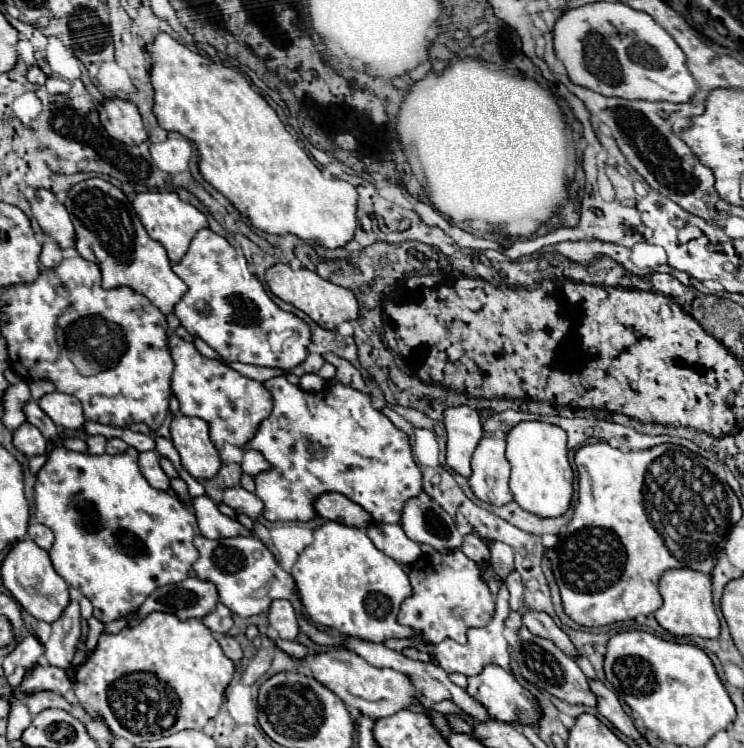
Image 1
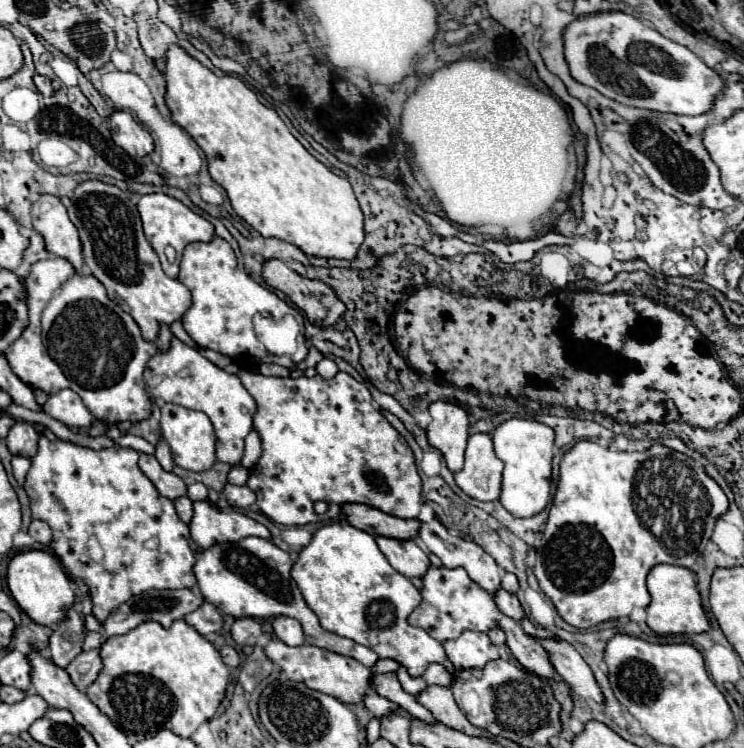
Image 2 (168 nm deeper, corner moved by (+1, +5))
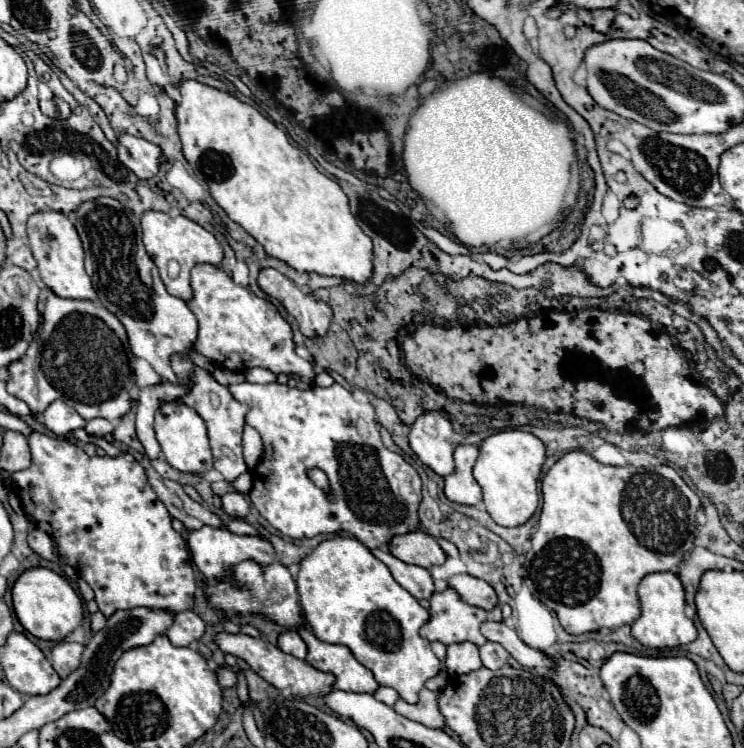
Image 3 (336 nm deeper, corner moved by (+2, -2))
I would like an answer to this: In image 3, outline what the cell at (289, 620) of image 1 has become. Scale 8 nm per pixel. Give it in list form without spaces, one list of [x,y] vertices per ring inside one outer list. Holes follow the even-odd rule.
[[[290,629],[290,631],[282,631],[280,637],[278,637],[278,647],[284,651],[284,653],[290,653],[298,659],[304,659],[306,657],[306,645],[304,645],[304,639],[300,637],[300,633],[296,629]]]

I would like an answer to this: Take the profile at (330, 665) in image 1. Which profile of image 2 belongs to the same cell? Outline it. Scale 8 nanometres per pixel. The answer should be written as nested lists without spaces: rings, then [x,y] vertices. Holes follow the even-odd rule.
[[[269,640],[263,646],[263,652],[275,666],[281,666],[281,670],[287,674],[291,682],[303,682],[307,688],[329,694],[345,704],[361,704],[361,694],[365,694],[369,688],[369,668],[353,658],[321,650],[311,644],[291,648],[285,646],[281,640]]]

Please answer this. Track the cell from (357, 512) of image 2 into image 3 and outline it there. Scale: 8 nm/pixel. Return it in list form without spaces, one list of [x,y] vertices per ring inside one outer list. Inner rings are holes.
[[[420,529],[406,533],[406,535],[396,535],[388,541],[388,549],[394,557],[398,557],[404,563],[420,565],[430,569],[432,565],[444,563],[446,555],[436,543],[436,539]]]

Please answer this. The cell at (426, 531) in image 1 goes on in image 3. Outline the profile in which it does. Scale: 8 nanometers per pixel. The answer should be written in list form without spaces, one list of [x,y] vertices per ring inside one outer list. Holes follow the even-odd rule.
[[[486,641],[480,647],[480,659],[488,669],[500,669],[508,661],[508,657],[510,653],[502,645],[496,645],[492,641]]]

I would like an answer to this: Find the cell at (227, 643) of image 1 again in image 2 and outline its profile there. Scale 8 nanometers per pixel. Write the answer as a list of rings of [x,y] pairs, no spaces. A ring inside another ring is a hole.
[[[229,646],[221,648],[221,658],[223,658],[227,668],[237,668],[239,666],[239,654],[233,648],[229,648]]]

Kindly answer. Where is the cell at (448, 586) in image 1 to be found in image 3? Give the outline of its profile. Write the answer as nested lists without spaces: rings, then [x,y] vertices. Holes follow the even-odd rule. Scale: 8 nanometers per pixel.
[[[446,589],[430,597],[430,619],[420,629],[420,635],[428,641],[440,641],[444,645],[472,641],[484,645],[486,637],[480,633],[480,625],[488,621],[488,611],[476,609],[476,605],[464,605],[456,597],[456,589]]]

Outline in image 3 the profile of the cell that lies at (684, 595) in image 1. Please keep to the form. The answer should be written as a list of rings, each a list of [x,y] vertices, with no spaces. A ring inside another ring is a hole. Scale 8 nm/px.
[[[666,571],[666,573],[650,573],[642,579],[638,585],[638,597],[642,603],[642,615],[638,621],[632,623],[632,635],[644,645],[652,649],[664,649],[664,647],[676,647],[692,643],[698,637],[698,631],[694,627],[694,621],[686,617],[686,599],[684,599],[684,587],[678,579],[678,575]]]

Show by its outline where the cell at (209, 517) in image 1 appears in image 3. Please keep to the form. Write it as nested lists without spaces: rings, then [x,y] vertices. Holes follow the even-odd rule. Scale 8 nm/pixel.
[[[204,525],[200,529],[190,531],[188,547],[192,551],[190,553],[192,561],[206,575],[208,581],[220,579],[226,573],[228,565],[234,565],[234,563],[240,563],[240,561],[246,561],[246,559],[254,559],[258,563],[270,563],[276,557],[276,551],[274,551],[272,543],[266,537],[260,537],[260,535],[236,535],[236,533],[230,533],[226,529],[216,529],[216,527],[210,527],[210,525]]]

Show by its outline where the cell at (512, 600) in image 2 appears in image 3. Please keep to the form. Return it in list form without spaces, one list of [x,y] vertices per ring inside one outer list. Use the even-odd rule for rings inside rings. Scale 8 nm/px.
[[[454,575],[448,579],[448,585],[454,587],[466,603],[482,607],[486,611],[492,611],[500,603],[494,587],[472,575]]]

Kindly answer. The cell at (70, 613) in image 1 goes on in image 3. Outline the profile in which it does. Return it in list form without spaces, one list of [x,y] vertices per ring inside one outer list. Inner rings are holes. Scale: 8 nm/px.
[[[60,641],[54,649],[52,649],[52,665],[56,669],[56,673],[64,679],[68,677],[78,665],[80,665],[80,655],[82,655],[84,645],[76,643],[76,641]]]

